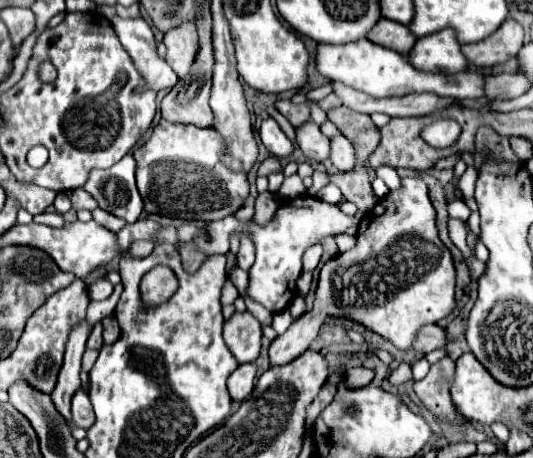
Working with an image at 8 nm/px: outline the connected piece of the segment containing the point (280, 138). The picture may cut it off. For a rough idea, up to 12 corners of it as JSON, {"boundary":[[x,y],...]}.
{"boundary":[[273,117],[259,127],[259,137],[277,159],[289,159],[293,143]]}

